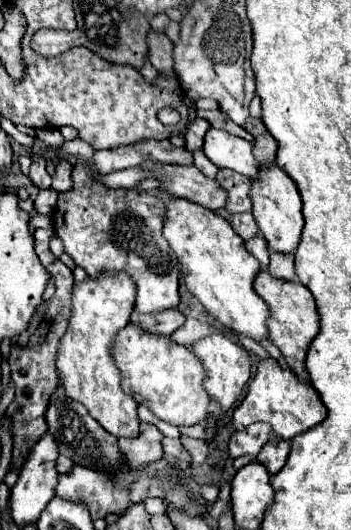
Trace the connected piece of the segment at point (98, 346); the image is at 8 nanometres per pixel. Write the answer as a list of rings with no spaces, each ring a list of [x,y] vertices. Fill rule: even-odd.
[[[103,271],[97,279],[87,277],[73,285],[71,293],[71,317],[65,335],[59,341],[55,355],[57,377],[63,383],[65,395],[87,407],[89,415],[101,423],[105,431],[115,437],[139,435],[137,403],[123,393],[121,373],[115,367],[111,355],[111,343],[121,327],[129,323],[129,315],[135,305],[135,279],[125,271]]]

